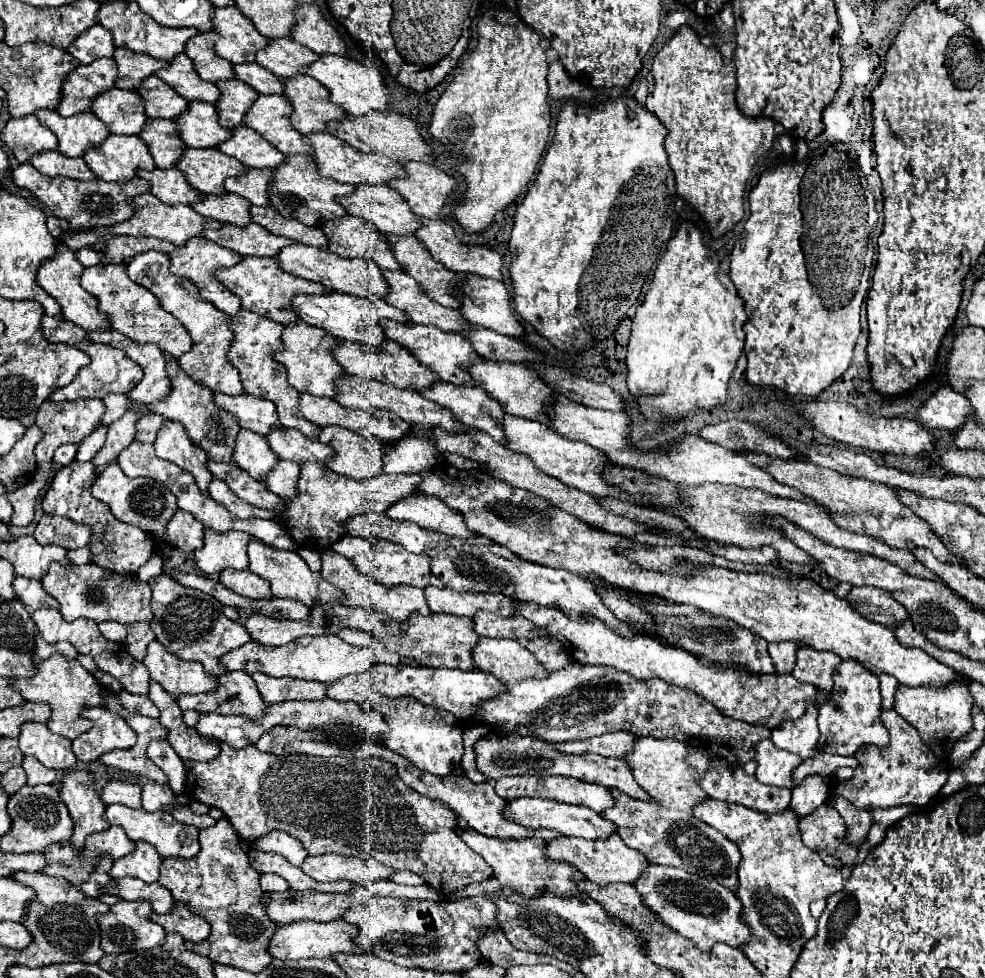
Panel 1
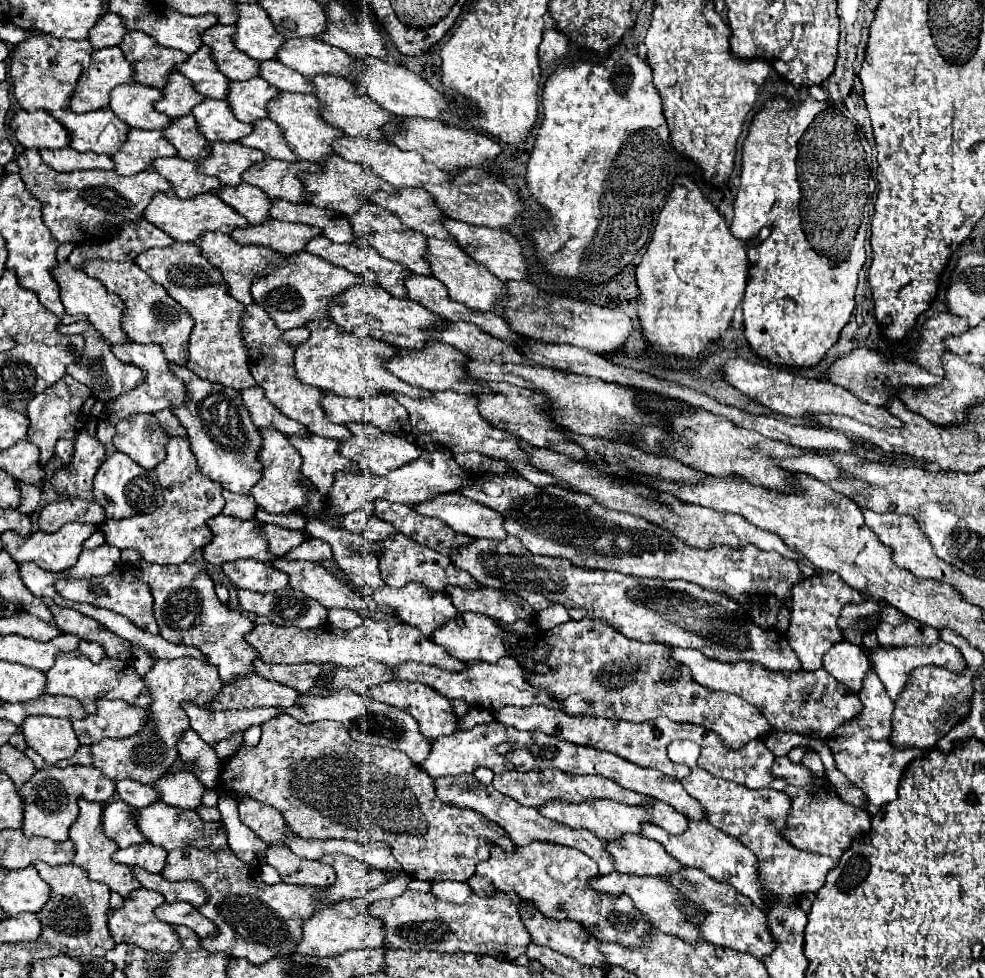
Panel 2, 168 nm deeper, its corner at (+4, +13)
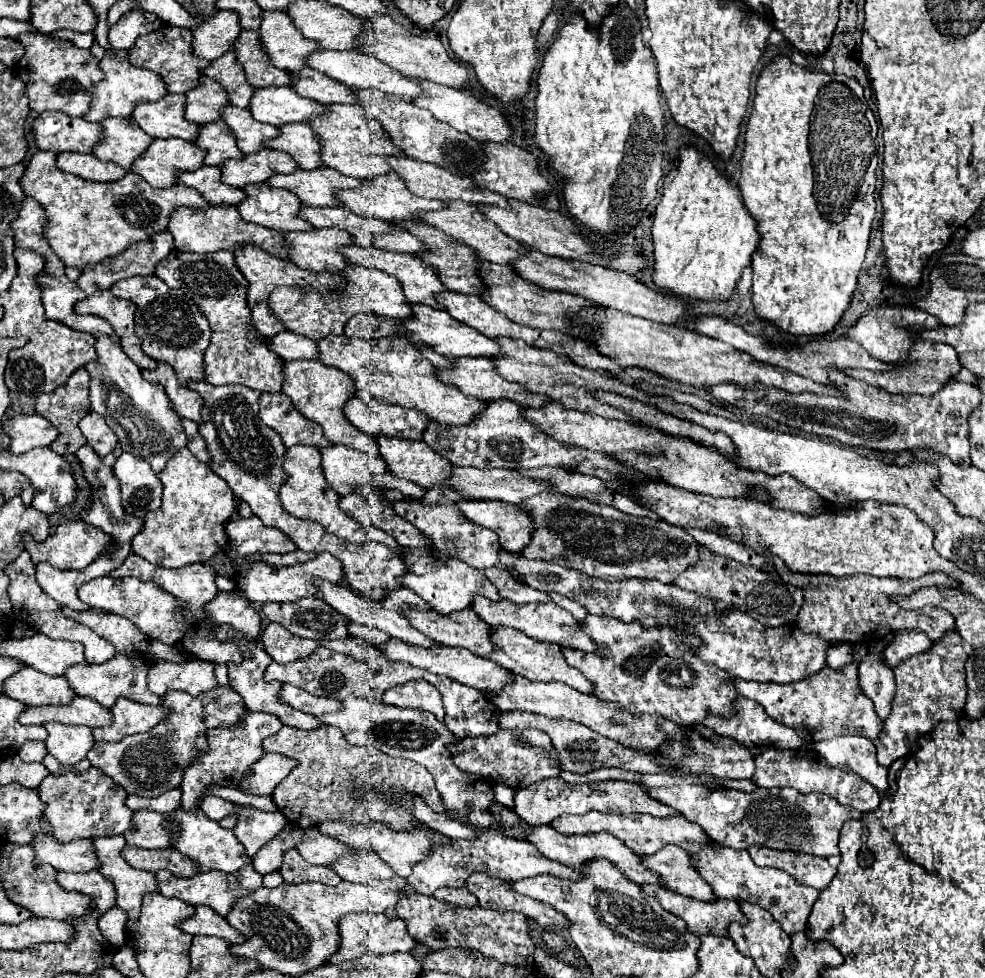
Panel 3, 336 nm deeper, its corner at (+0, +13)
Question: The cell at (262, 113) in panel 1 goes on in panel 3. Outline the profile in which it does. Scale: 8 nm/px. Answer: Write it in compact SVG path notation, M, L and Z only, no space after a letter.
M332 104L328 106L328 112L314 116L308 124L312 126L318 138L320 158L324 166L338 170L344 176L366 180L390 172L384 158L388 154L402 156L396 146L388 140L388 134L380 128L380 124L376 124L376 120L364 120L364 112L360 112L358 104Z

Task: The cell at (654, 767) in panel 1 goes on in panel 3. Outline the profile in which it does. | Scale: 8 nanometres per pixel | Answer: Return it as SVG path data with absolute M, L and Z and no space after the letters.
M718 842L704 844L700 852L692 854L692 866L712 886L716 898L732 898L732 900L752 902L766 908L774 916L774 920L780 922L786 934L802 932L806 928L808 916L812 912L812 904L820 894L814 888L796 884L792 876L784 874L778 868L758 868L748 856L748 850L732 850L728 846L720 846Z

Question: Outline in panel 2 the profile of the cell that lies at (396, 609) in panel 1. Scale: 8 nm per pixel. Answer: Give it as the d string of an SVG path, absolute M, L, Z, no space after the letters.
M408 584L406 588L388 588L374 592L374 600L392 606L400 618L418 628L424 636L432 638L432 632L448 622L460 622L462 614L452 606L448 594L432 592L422 584Z

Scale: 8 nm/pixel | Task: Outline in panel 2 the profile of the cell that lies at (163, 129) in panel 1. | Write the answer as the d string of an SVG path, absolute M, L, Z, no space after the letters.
M192 114L172 120L172 126L164 130L164 138L170 144L174 144L178 156L184 160L202 162L210 152L210 144L208 140L204 140L204 136L200 136L200 130L196 128L196 120Z

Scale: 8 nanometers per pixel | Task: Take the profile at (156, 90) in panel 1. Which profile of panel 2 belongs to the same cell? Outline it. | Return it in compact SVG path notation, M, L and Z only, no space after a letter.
M172 72L164 88L164 98L156 102L156 110L164 112L170 118L180 118L192 114L192 108L206 100L200 92L194 90L194 84L180 72Z

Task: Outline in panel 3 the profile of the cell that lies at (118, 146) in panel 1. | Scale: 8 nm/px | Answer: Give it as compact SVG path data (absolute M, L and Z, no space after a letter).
M180 138L152 140L148 150L136 158L132 172L140 174L150 186L168 188L176 182L178 170L196 170L202 166L204 150Z

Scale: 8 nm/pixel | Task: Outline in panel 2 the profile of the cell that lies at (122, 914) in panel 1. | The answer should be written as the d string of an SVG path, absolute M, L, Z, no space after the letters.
M138 888L130 894L130 898L124 902L122 910L110 910L108 912L108 928L110 934L114 938L114 942L128 942L134 944L146 952L164 952L164 954L174 954L180 950L180 938L176 934L176 930L166 924L160 922L154 916L154 910L164 904L164 896L160 896L158 892L146 890L146 888Z

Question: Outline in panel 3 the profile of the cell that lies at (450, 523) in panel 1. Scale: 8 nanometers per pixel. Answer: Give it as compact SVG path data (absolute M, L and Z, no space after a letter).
M462 500L456 502L456 506L470 522L494 530L506 552L520 552L530 540L532 520L528 520L516 504L512 506L498 500Z

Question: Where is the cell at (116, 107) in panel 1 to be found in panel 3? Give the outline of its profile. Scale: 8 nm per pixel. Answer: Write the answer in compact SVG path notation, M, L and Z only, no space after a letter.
M166 94L156 102L138 102L132 120L152 138L196 140L200 128L184 118L184 94Z

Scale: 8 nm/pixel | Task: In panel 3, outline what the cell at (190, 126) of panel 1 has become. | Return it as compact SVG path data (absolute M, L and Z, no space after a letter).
M226 104L220 110L220 120L226 122L230 126L230 130L236 134L236 146L244 154L250 154L250 152L256 152L256 150L264 148L262 142L268 140L270 136L278 134L276 126L256 122L248 110L236 108L232 104Z

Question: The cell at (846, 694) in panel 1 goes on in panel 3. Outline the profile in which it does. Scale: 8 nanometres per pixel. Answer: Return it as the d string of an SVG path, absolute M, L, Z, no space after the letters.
M850 642L832 644L828 648L828 652L826 652L826 664L832 670L842 670L846 664L852 664L854 662L852 652L854 652L854 644L850 644Z

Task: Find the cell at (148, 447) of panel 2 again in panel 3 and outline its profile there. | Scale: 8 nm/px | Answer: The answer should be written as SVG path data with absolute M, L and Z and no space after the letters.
M96 334L98 358L84 366L90 374L90 400L92 412L104 416L108 426L120 440L124 452L140 456L150 464L154 472L166 466L166 460L174 456L180 446L186 446L186 434L180 418L170 410L162 384L154 384L142 378L140 368L122 352L120 344L106 334Z

